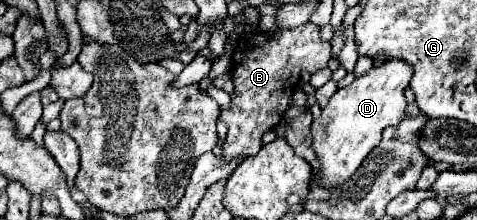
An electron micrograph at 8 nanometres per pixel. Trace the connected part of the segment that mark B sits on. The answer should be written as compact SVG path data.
M306 23L296 29L282 29L278 35L246 33L240 37L234 51L232 83L234 95L228 109L222 109L220 119L228 125L228 135L222 145L222 159L244 161L256 155L262 147L262 135L278 125L284 111L292 103L292 91L296 89L300 75L316 73L328 65L332 45L320 39L320 27Z

